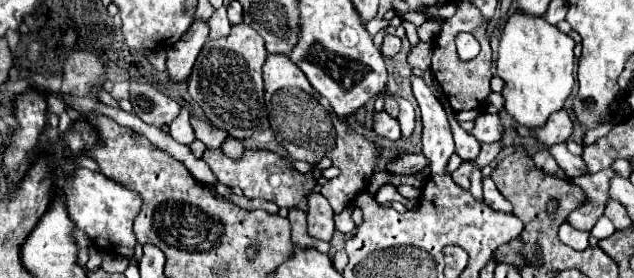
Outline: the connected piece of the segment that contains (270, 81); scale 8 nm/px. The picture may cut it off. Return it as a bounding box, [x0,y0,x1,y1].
[263,54,379,214]

